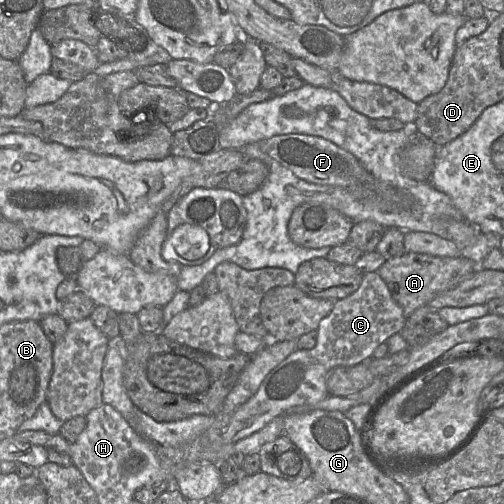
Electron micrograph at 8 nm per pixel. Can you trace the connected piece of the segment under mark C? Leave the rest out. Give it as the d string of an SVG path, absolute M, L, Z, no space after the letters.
M369 272L363 275L363 280L360 285L360 287L351 295L347 296L346 298L343 298L341 300L335 301L334 307L330 314L326 317L324 317L318 326L317 332L318 332L318 339L317 344L314 348L309 350L303 350L303 349L296 349L293 353L291 353L286 359L284 359L280 364L278 364L263 380L260 387L258 388L257 392L249 399L247 400L241 407L239 407L235 413L232 415L232 417L229 420L229 423L226 427L226 429L222 433L222 438L227 443L233 443L237 442L241 439L244 439L251 434L259 431L262 429L266 424L271 422L274 418L278 416L283 416L287 412L295 412L295 411L308 411L308 410L297 410L297 408L304 408L309 405L313 405L323 399L325 399L329 393L326 386L326 375L334 367L337 366L354 366L356 364L359 364L361 362L364 362L366 360L370 360L373 358L373 353L375 349L382 343L385 343L389 337L396 333L400 333L404 326L406 325L406 317L404 314L403 309L401 306L393 299L390 290L387 287L387 284L385 281L378 275L377 272Z

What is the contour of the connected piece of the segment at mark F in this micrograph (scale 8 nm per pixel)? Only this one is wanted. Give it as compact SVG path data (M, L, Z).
M285 134L264 139L258 144L263 152L299 178L315 184L341 187L366 206L386 213L399 213L410 211L417 205L407 190L375 178L353 154L324 138L306 134Z

